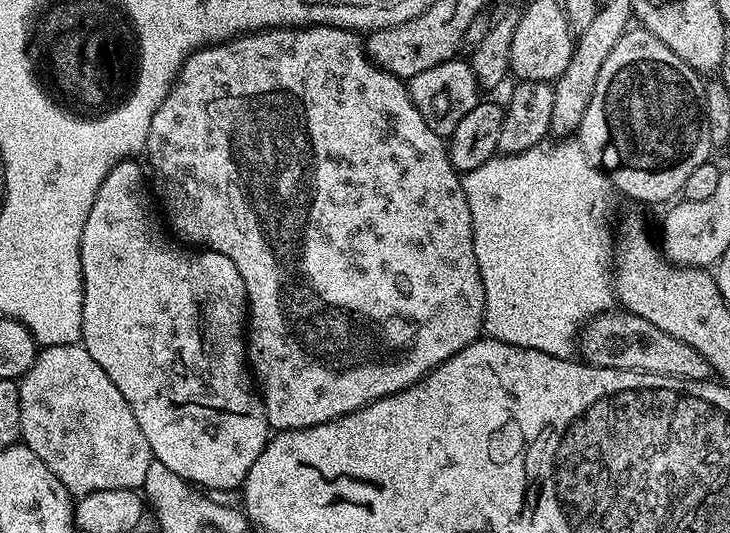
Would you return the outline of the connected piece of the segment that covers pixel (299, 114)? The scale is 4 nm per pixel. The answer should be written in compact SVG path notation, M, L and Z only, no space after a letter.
M312 24L309 28L265 28L263 32L249 32L247 36L236 36L233 40L224 41L223 44L210 44L207 48L199 48L198 51L191 52L186 58L186 62L180 67L180 73L177 74L176 80L170 85L162 106L158 106L158 110L154 110L154 122L150 122L150 134L146 138L144 147L146 157L148 156L149 165L147 164L147 167L150 169L150 184L154 189L155 199L156 196L160 199L161 205L159 204L159 207L162 209L162 216L167 227L185 245L226 254L226 258L230 258L230 262L234 262L234 266L238 266L238 274L242 274L250 313L250 327L246 332L246 360L254 373L259 395L264 401L264 413L268 416L269 429L276 432L289 432L299 428L318 426L322 422L330 422L337 420L339 416L357 412L360 408L365 408L367 404L373 404L374 401L381 400L384 396L392 396L395 392L401 392L412 384L418 383L433 368L437 368L439 364L446 362L454 354L458 354L458 350L481 339L484 326L484 287L478 270L478 258L474 258L472 219L470 218L470 206L466 202L461 173L457 172L450 162L445 137L434 134L434 130L430 130L426 118L422 118L422 114L418 114L418 106L414 106L414 102L410 98L407 83L400 77L390 74L384 68L378 67L370 59L361 33L354 32L350 28L339 28L329 24Z

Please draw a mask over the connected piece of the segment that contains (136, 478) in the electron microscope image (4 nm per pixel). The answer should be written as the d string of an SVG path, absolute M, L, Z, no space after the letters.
M83 343L50 344L37 351L36 360L18 380L20 390L20 434L22 443L34 450L50 470L66 486L73 497L79 498L98 490L140 490L144 487L146 470L154 459L150 442L130 410L130 402L122 398L122 390L110 382L110 374L90 358Z

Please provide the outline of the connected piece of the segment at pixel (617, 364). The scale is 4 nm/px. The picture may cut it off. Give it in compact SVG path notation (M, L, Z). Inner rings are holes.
M609 310L583 325L578 337L578 352L583 363L592 364L595 368L653 372L683 380L712 380L714 376L710 362L706 362L694 346L678 342L678 338L666 334L666 330L658 330L658 326L646 322L646 318L623 310Z

